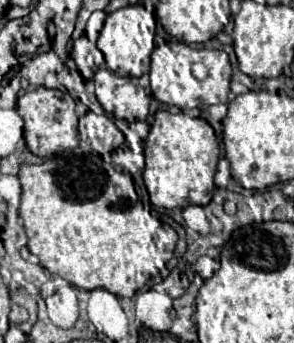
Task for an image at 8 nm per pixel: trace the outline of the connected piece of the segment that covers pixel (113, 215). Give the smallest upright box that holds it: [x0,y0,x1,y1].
[18,153,176,297]

